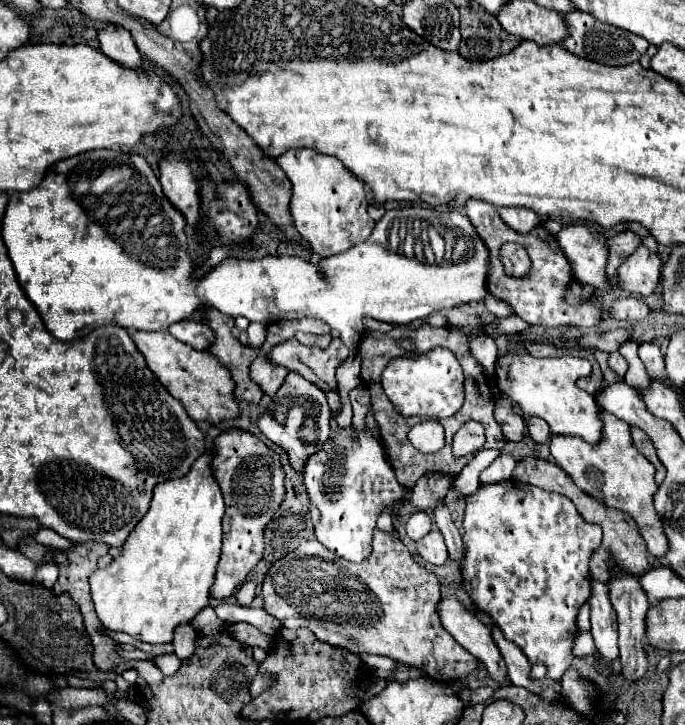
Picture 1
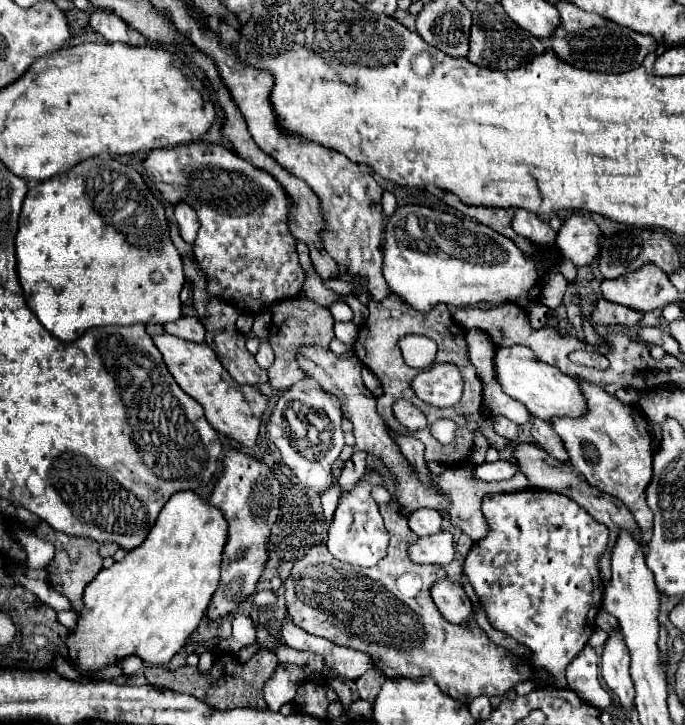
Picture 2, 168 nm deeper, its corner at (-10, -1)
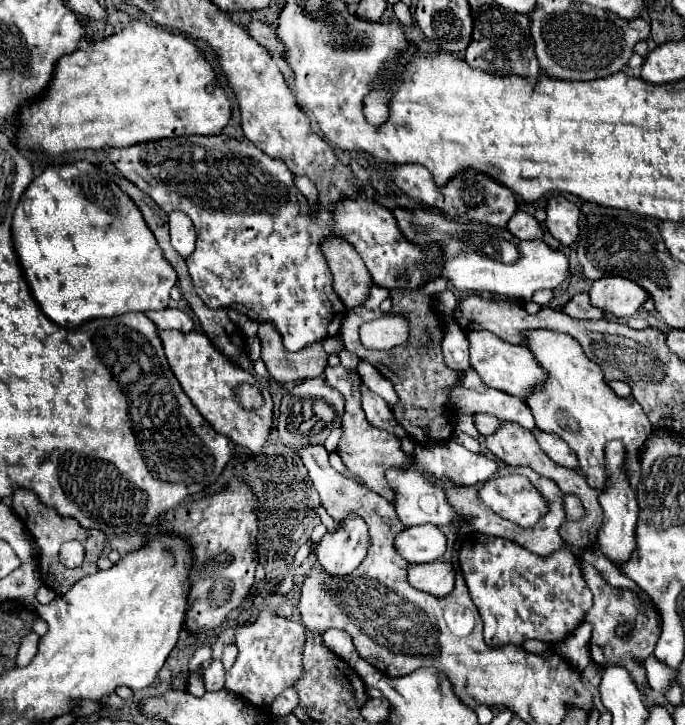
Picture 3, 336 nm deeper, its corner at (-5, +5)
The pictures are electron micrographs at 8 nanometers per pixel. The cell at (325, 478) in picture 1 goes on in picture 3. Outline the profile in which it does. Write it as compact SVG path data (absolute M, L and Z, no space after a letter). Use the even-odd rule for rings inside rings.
M356 513L336 523L316 547L318 565L332 575L352 573L366 557L370 547L368 525Z

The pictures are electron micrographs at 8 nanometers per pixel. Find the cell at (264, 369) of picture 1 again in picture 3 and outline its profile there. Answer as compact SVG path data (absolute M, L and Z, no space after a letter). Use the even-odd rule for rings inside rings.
M260 323L258 337L262 341L262 361L266 363L270 377L278 383L296 383L322 375L322 369L328 363L328 353L324 351L322 341L292 353L284 347L282 337L272 323Z

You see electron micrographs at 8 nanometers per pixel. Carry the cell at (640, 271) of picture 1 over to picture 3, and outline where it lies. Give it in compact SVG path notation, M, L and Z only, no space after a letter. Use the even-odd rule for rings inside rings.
M602 277L590 287L592 305L616 319L632 317L648 299L650 295L646 295L646 289L626 277Z

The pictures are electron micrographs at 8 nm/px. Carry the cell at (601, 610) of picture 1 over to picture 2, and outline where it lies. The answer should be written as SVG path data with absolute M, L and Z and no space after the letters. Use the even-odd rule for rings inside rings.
M615 629L605 643L601 657L601 675L607 687L617 695L621 707L633 709L635 689L633 689L633 679L629 675L627 647L623 643L623 635L619 629Z

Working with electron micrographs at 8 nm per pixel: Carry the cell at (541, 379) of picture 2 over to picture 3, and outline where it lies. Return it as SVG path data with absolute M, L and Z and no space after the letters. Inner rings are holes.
M470 331L468 341L470 341L470 363L474 365L474 369L488 387L524 399L546 383L548 375L544 373L542 365L538 365L538 359L532 353L528 353L528 347L506 343L500 337L494 337L494 333L486 331Z

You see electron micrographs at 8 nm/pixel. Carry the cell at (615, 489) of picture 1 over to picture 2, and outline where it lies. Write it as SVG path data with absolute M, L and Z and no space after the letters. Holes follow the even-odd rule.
M579 381L579 387L587 401L587 413L583 417L553 417L549 423L563 439L573 469L599 491L623 501L633 513L639 529L647 531L653 523L653 511L645 503L645 487L653 475L649 419L643 419L643 411L637 407L621 403L595 383Z

